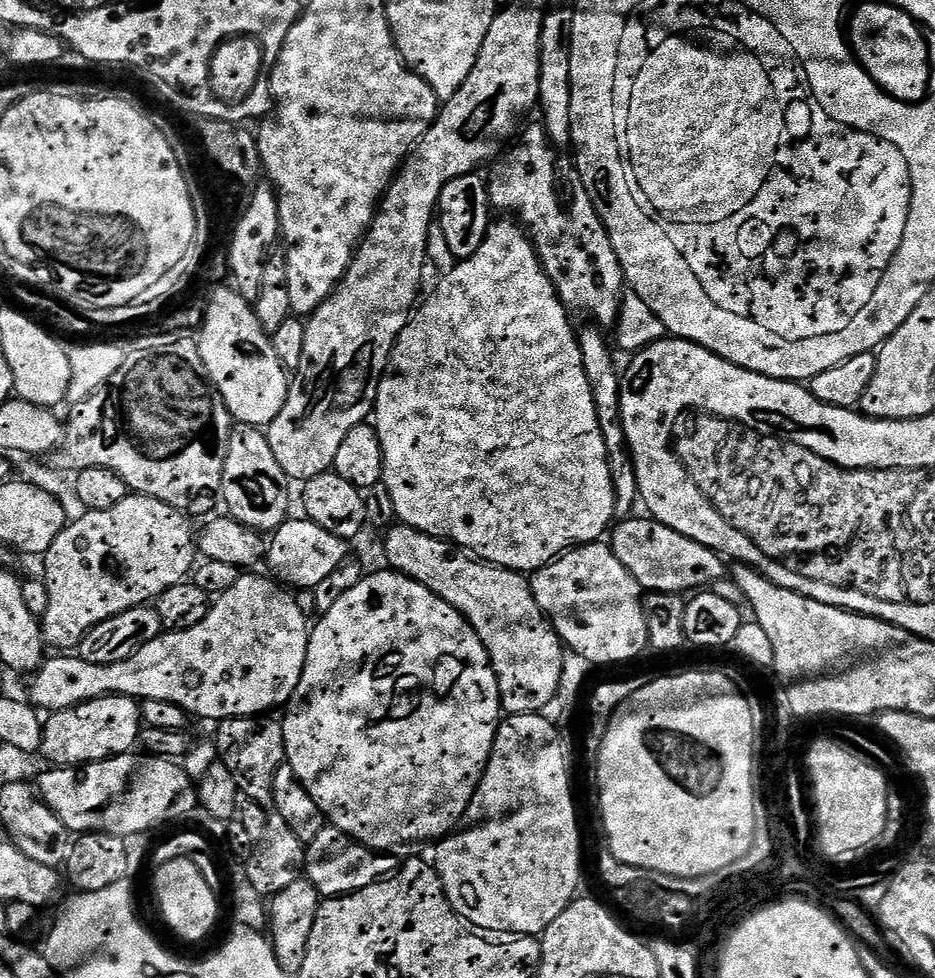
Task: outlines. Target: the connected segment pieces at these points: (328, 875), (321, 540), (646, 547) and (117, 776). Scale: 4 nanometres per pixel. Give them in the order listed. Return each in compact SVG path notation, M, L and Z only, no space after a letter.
M326 826L314 842L306 845L304 853L304 876L316 887L321 897L348 896L351 892L374 886L379 880L388 877L400 869L401 861L391 852L378 852L367 848L365 844L348 836L342 830Z
M289 518L271 535L266 550L269 573L296 590L313 590L347 561L349 543L323 530L307 518Z
M624 518L611 529L610 547L618 562L630 570L641 589L648 592L674 592L692 594L707 589L715 580L726 574L725 561L714 550L662 526L662 522L651 518L636 520Z
M135 751L126 752L122 756L111 756L93 764L83 766L52 766L40 776L38 795L46 807L54 810L64 827L72 834L86 832L105 832L131 838L139 832L148 832L167 820L176 820L187 812L197 811L198 801L196 787L184 772L183 767L175 759L164 759L161 756L143 754L136 756Z

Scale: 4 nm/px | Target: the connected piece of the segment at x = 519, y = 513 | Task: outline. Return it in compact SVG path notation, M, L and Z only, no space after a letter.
M496 218L488 225L486 238L482 238L482 246L478 246L475 254L470 258L459 261L454 270L443 273L439 277L436 289L428 296L428 301L421 303L415 309L414 315L409 319L408 325L400 331L400 337L396 340L396 349L392 352L392 359L388 361L388 371L380 379L380 385L376 391L376 402L374 405L374 427L378 438L382 442L382 454L384 455L384 479L382 488L388 491L388 500L396 511L396 520L408 527L424 532L427 536L437 536L439 540L446 540L456 545L461 550L467 550L475 559L482 560L486 564L495 564L498 568L509 568L515 572L531 574L550 563L550 561L567 552L569 548L578 548L581 544L595 544L601 539L600 536L613 527L616 515L616 495L614 494L614 482L610 478L610 466L606 454L606 442L602 442L602 430L598 426L598 414L594 410L594 394L590 390L590 378L586 378L586 370L582 366L582 350L578 339L577 329L572 329L570 313L564 307L564 303L556 297L556 288L550 282L546 270L540 265L538 254L534 250L532 241L528 239L527 232L520 227L519 223L512 218Z

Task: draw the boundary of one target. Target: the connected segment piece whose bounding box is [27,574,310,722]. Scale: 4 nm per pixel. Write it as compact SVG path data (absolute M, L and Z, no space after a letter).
M256 574L240 575L230 590L215 597L206 618L202 618L198 626L177 632L161 631L154 642L141 644L130 658L122 658L122 662L95 664L86 662L78 654L56 654L53 660L52 657L45 659L30 676L32 685L27 695L31 703L51 714L94 698L131 696L137 702L174 702L174 706L182 706L189 717L201 716L211 722L233 720L239 716L262 716L271 713L271 708L283 709L292 699L306 666L310 620L302 614L302 610L298 610L295 595L283 583L268 574L252 575Z

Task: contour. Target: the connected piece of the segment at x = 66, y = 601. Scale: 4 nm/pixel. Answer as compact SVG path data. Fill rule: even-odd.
M129 494L126 498L122 498L122 502L118 502L118 506L110 506L110 510L102 510L101 512L85 511L80 515L84 516L78 517L77 520L75 517L71 523L65 526L62 534L58 534L58 538L54 538L54 546L50 546L50 550L45 552L42 557L42 563L44 563L42 579L46 586L46 591L50 594L50 606L46 606L46 614L42 618L44 643L51 647L53 644L56 650L75 649L80 645L85 634L94 626L98 626L126 610L139 608L155 601L156 597L162 595L170 586L185 583L198 560L198 536L195 531L192 533L193 521L185 513L178 511L174 506L170 506L158 498Z

